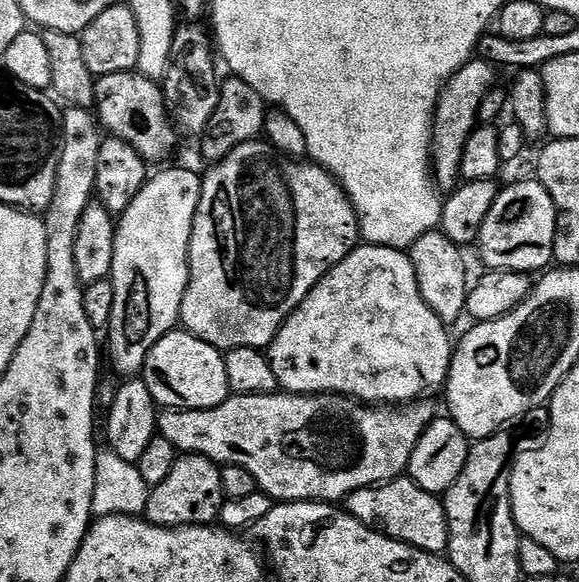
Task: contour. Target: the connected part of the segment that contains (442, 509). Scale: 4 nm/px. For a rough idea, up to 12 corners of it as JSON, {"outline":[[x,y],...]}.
{"outline":[[409,477],[348,495],[357,521],[447,551],[447,509]]}

